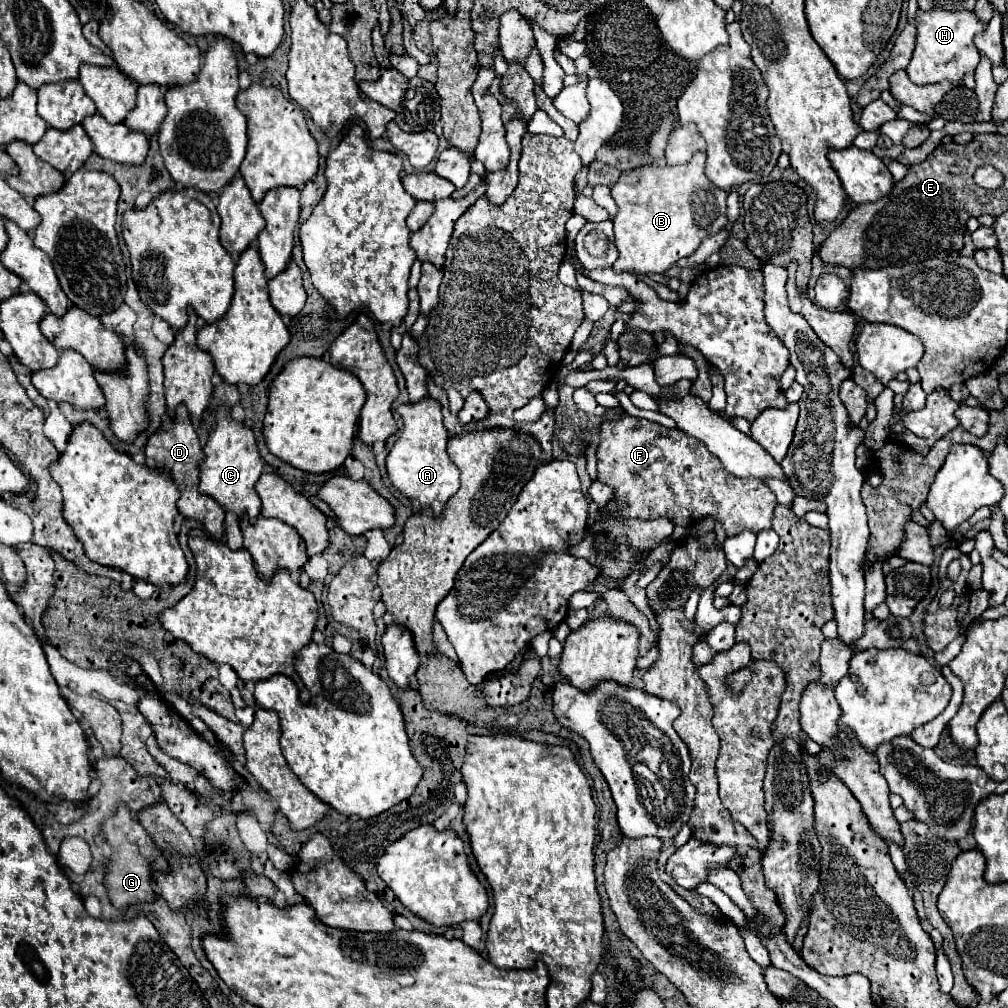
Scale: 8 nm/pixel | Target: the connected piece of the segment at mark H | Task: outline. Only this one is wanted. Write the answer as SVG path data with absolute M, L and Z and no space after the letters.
M916 10L914 16L916 24L916 50L906 66L906 72L910 80L918 86L924 84L936 84L940 80L950 80L950 82L962 82L962 76L966 72L974 72L980 54L974 46L974 34L982 32L986 28L986 22L982 22L974 12L968 10Z

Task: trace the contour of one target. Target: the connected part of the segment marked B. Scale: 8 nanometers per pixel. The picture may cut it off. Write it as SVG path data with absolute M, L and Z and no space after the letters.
M696 152L690 162L680 166L642 166L622 172L612 186L618 214L612 218L614 242L618 248L616 272L662 274L680 258L690 256L700 242L726 226L728 192L716 190L704 174L704 152Z

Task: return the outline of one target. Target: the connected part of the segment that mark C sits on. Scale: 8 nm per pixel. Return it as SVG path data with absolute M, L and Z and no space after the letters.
M226 406L218 408L216 426L208 436L208 442L204 446L204 462L200 464L200 494L214 498L224 510L236 514L238 520L248 518L250 522L256 522L256 518L260 516L260 498L254 490L254 484L258 482L262 470L264 462L258 454L252 430L236 422Z

